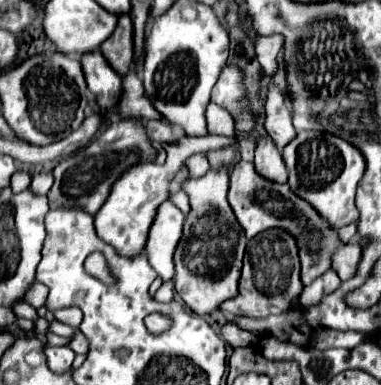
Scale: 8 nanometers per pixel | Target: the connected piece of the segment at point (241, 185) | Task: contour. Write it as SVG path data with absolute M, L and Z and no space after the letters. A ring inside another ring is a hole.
M237 163L235 169L231 171L231 183L229 183L229 205L237 217L237 221L241 223L241 227L245 229L247 239L253 239L255 235L259 235L265 229L285 229L289 231L295 239L297 239L297 247L299 247L299 257L303 261L303 277L301 281L305 285L311 285L319 275L323 275L327 269L331 269L331 261L333 261L333 253L345 245L339 239L339 233L327 223L327 219L323 219L317 209L313 209L311 203L307 203L305 199L297 197L289 185L281 185L275 181L269 181L265 177L261 177L253 163Z

